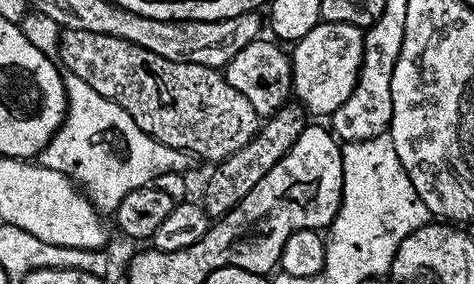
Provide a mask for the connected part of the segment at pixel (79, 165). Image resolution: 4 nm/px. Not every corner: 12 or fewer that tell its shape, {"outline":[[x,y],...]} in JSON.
{"outline":[[64,73],[64,122],[38,161],[101,214],[184,173],[192,154],[146,135]]}

